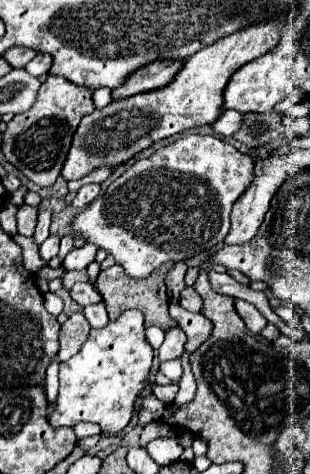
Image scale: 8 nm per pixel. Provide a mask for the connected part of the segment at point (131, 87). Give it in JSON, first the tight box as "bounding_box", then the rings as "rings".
{"bounding_box":[111,60,185,100],"rings":[[[155,60],[155,62],[149,62],[141,68],[137,68],[133,74],[129,74],[127,80],[119,88],[111,90],[111,100],[121,100],[121,98],[135,96],[135,94],[159,90],[159,88],[173,82],[173,78],[177,76],[177,72],[181,70],[183,64],[185,64],[185,60]]]}

